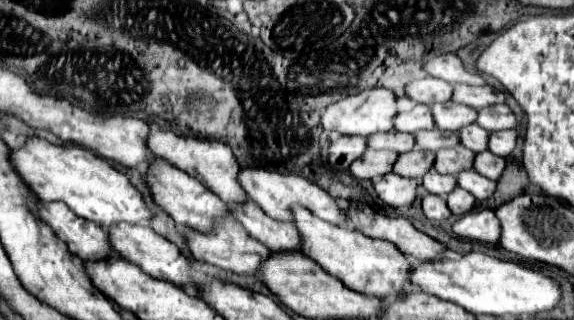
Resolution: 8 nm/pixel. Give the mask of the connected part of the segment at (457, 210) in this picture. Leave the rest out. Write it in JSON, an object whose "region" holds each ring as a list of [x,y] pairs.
{"region":[[[454,188],[454,190],[448,194],[448,208],[450,208],[450,212],[456,214],[456,216],[462,216],[462,214],[470,212],[472,206],[474,206],[474,202],[476,202],[476,198],[474,198],[470,192],[462,190],[462,188]]]}

